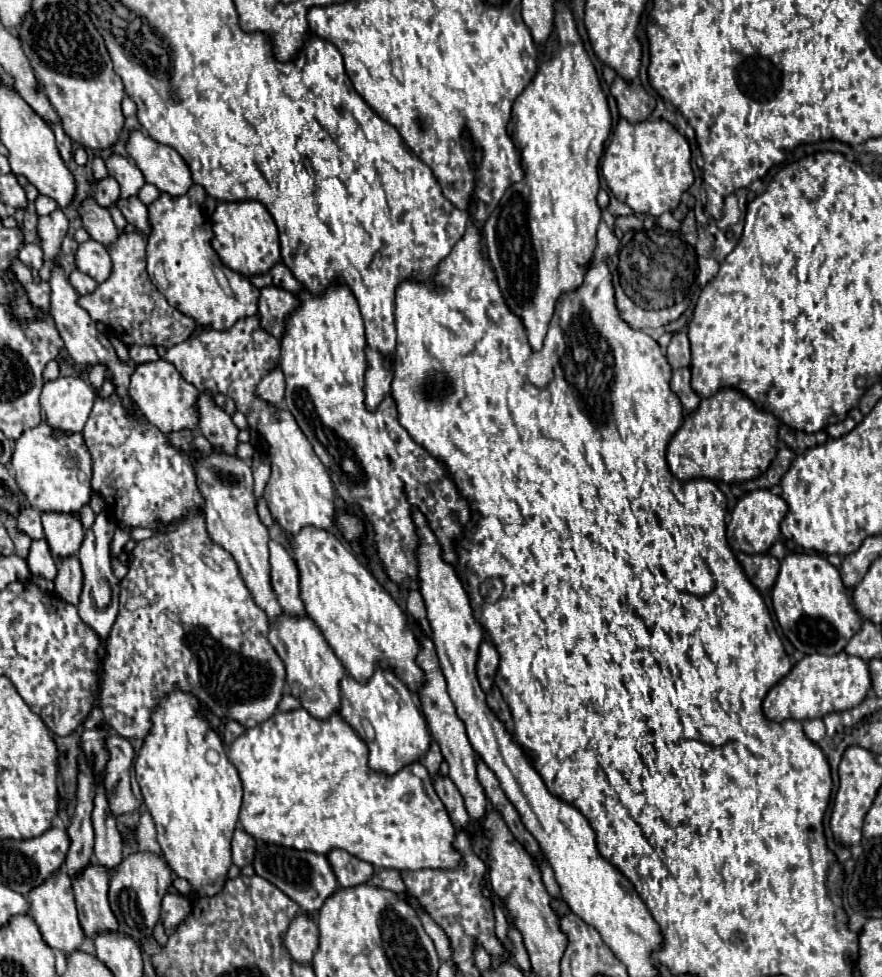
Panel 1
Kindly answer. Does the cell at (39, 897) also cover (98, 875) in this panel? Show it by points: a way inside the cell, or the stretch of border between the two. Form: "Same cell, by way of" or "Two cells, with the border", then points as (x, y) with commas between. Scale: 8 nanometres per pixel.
Two cells, with the border (72, 879), (72, 889), (74, 890), (74, 897), (76, 907), (78, 910), (78, 917), (80, 920), (81, 928), (84, 930), (85, 936)

